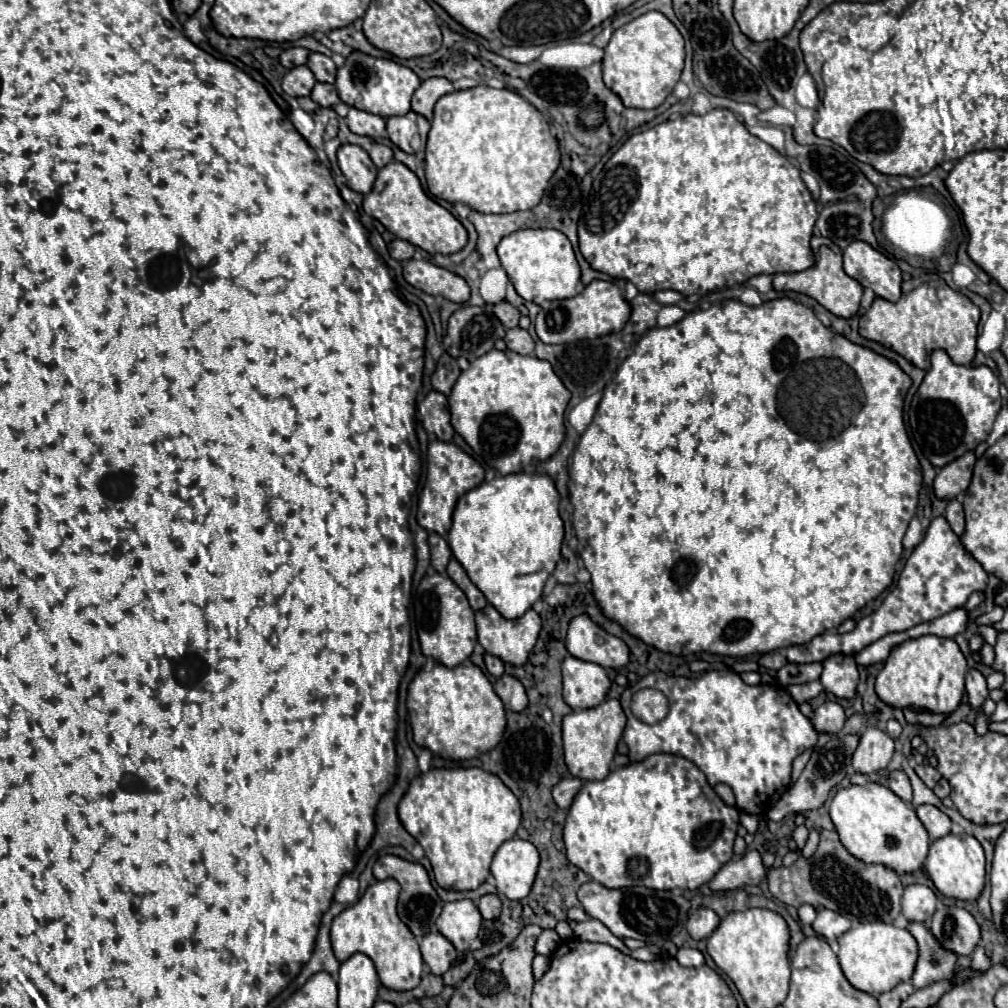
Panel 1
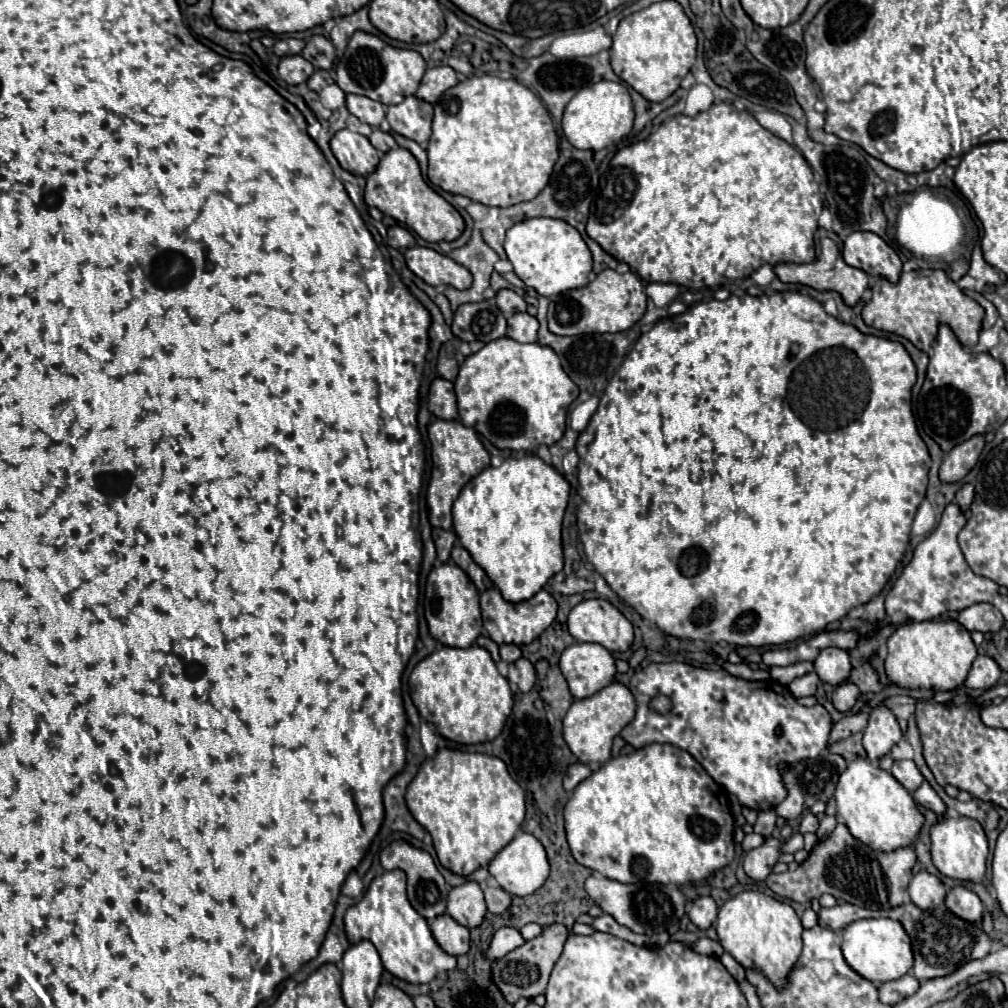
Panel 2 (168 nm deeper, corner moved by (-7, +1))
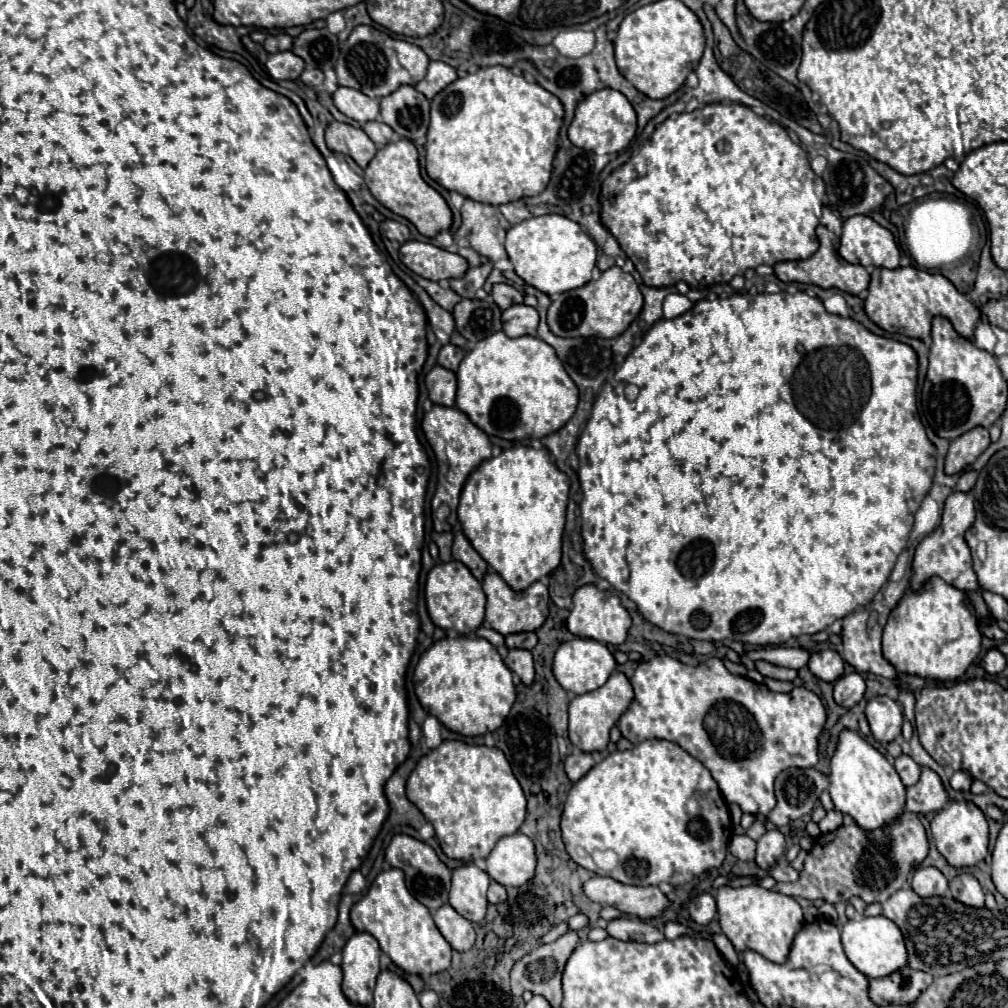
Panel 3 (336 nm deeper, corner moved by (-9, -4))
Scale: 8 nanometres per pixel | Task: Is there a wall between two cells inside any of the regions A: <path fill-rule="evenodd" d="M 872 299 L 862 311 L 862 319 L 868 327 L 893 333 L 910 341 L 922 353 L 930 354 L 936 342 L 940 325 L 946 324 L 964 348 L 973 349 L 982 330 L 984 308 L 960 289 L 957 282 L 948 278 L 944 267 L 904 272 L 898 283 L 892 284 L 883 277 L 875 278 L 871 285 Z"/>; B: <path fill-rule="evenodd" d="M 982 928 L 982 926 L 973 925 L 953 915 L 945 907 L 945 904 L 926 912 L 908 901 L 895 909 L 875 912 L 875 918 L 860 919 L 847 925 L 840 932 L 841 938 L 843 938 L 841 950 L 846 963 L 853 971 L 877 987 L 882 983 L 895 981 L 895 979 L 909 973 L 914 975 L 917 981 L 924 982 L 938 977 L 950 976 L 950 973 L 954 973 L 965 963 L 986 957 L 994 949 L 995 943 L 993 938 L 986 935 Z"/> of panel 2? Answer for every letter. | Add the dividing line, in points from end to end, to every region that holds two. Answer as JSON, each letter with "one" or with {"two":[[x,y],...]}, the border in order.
{"A":"one","B":{"two":[[875,918],[885,916],[902,926],[910,939],[913,953],[910,972]]}}

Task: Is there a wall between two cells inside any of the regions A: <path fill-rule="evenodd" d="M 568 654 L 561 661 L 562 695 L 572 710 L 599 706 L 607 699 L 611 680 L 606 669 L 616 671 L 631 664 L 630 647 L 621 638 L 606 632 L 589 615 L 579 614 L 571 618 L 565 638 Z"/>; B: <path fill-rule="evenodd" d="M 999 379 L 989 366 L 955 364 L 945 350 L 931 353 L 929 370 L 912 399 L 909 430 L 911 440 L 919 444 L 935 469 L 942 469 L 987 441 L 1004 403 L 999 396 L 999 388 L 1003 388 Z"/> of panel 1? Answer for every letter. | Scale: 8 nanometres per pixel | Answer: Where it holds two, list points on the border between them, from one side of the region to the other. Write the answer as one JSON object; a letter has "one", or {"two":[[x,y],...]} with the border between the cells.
{"A":{"two":[[568,652],[570,655],[598,663],[605,669]]},"B":"one"}

